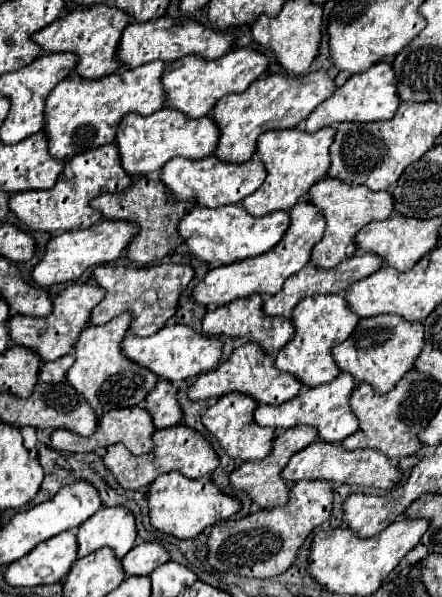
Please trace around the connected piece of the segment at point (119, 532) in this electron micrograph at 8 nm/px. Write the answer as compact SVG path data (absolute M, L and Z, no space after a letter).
M103 507L89 517L77 531L77 557L85 557L97 549L109 547L121 559L135 543L135 519L125 507Z

